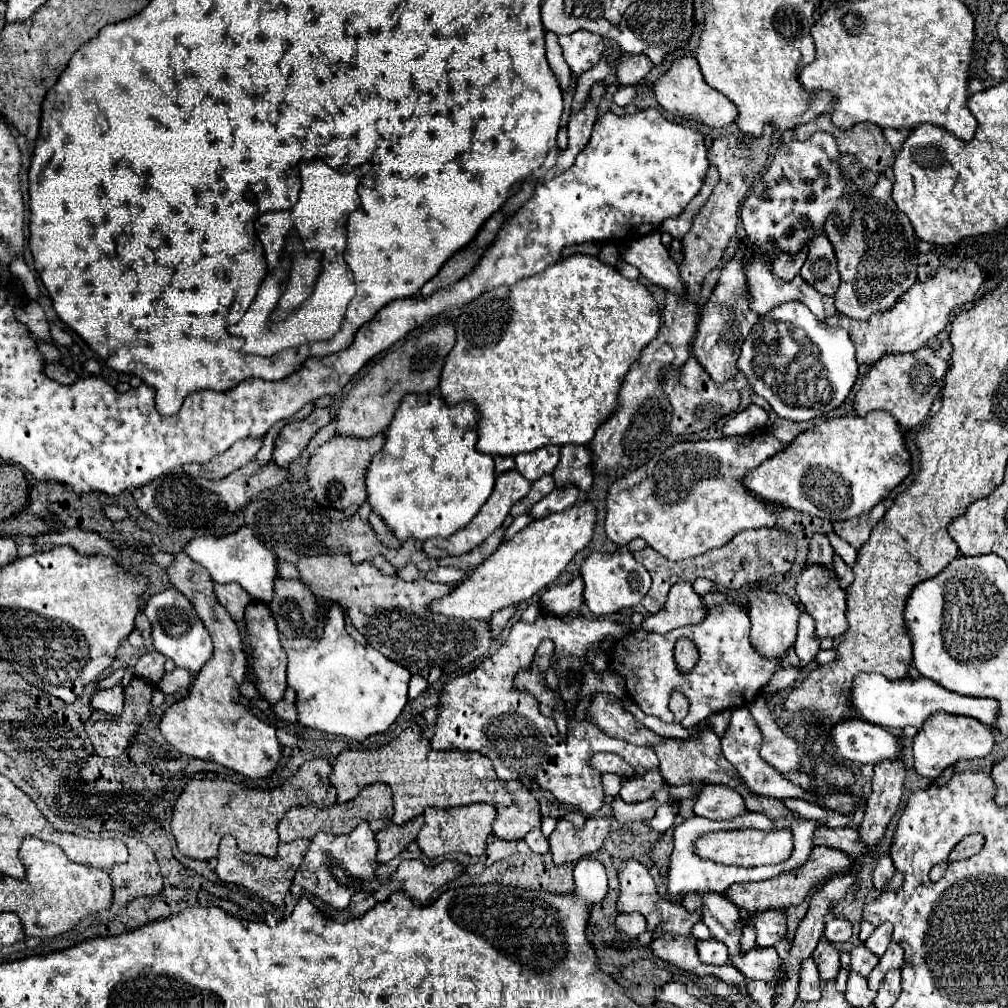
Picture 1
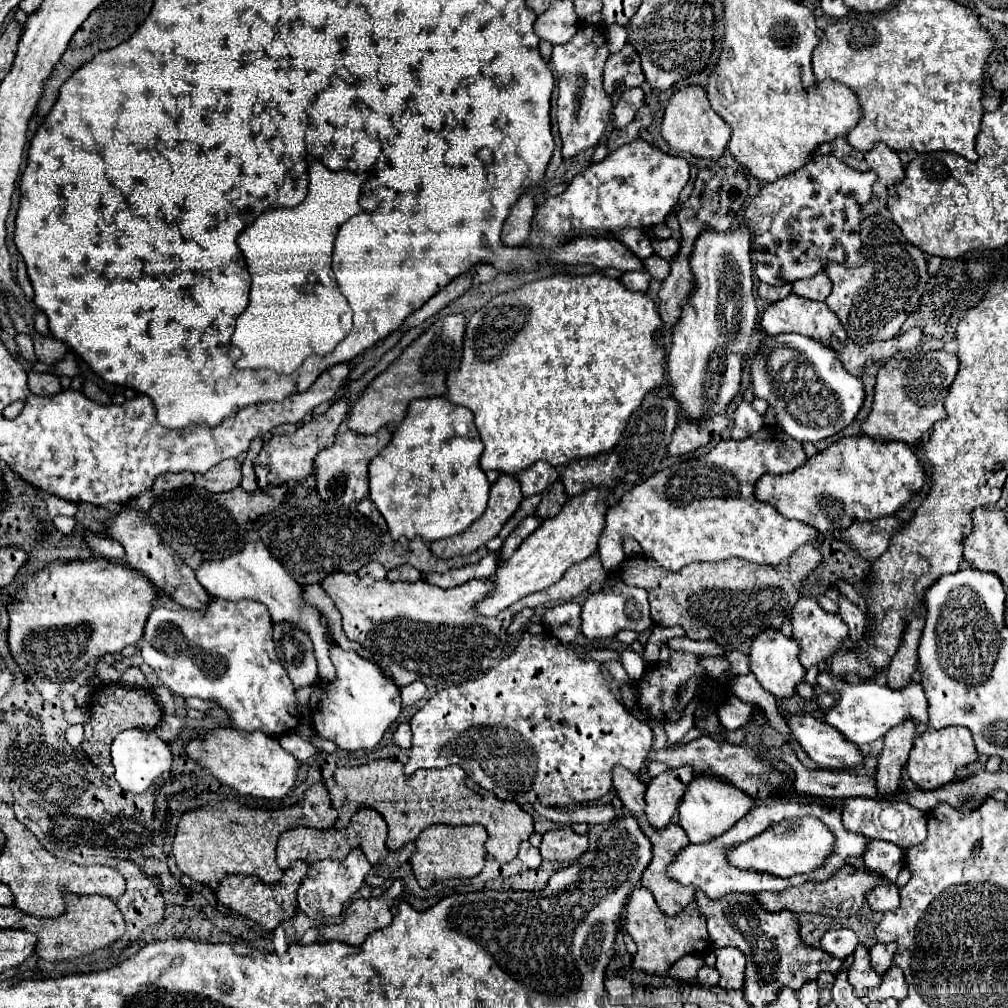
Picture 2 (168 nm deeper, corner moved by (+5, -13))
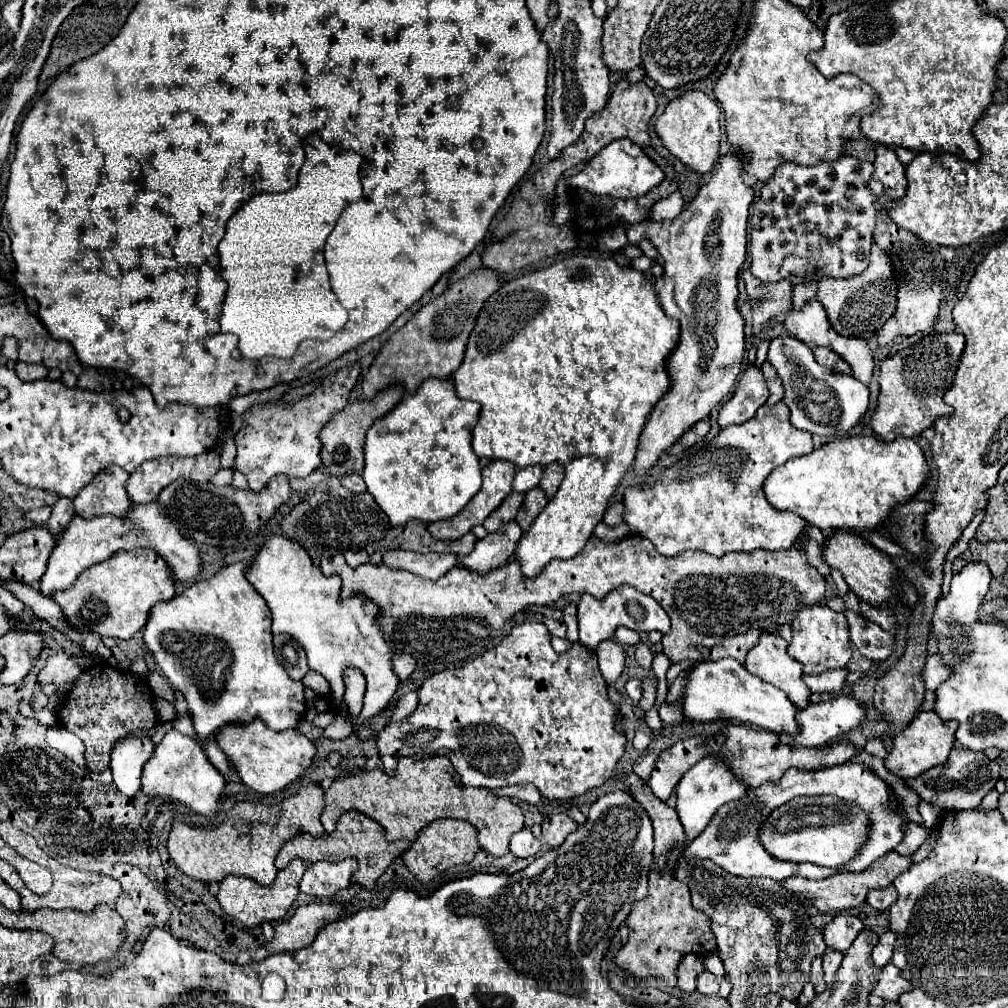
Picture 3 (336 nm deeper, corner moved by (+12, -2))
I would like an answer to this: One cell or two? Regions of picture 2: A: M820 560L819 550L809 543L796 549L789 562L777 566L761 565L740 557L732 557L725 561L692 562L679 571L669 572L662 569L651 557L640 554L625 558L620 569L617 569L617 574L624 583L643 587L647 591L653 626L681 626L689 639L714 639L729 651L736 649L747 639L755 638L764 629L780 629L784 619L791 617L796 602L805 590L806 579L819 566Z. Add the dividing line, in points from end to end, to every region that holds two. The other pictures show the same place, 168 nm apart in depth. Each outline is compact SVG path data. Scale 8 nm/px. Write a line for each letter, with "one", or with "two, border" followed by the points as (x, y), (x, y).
A: one

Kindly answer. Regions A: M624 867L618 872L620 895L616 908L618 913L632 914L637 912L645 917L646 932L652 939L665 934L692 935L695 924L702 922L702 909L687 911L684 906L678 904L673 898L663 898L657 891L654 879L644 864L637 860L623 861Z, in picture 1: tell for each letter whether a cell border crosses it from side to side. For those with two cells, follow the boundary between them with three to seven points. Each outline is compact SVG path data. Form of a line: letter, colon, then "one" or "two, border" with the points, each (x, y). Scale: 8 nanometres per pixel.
A: one

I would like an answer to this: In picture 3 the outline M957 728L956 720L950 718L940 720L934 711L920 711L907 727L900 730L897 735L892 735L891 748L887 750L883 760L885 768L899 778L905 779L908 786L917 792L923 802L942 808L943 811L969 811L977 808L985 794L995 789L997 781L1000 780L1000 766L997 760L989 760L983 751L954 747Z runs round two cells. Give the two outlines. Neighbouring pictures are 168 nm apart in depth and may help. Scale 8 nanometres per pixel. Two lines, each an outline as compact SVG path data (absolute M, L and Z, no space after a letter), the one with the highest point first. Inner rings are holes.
M920 711L907 727L900 730L897 735L892 735L891 748L887 750L887 755L883 760L885 768L890 773L906 780L920 776L928 768L943 764L951 753L951 749L954 748L957 728L956 720L950 718L940 720L934 711Z
M954 747L946 762L928 768L920 776L906 779L906 783L927 804L942 808L943 811L969 811L977 808L985 794L995 789L997 781L1000 780L999 774L1000 766L997 760L989 760L985 752Z

